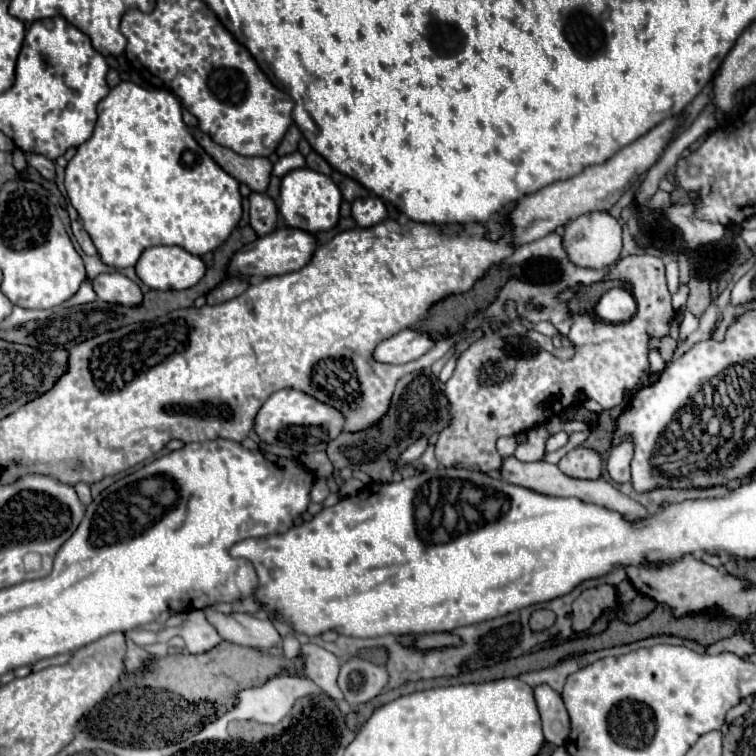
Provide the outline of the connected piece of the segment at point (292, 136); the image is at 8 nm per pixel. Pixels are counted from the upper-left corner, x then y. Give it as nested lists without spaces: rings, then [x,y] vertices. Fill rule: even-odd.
[[[292,124],[292,126],[290,126],[290,130],[288,130],[288,134],[284,136],[284,140],[280,142],[280,146],[278,146],[276,154],[278,154],[278,156],[286,156],[286,154],[292,154],[292,152],[296,152],[300,138],[302,138],[302,132],[300,132],[300,128],[298,128],[296,124]]]

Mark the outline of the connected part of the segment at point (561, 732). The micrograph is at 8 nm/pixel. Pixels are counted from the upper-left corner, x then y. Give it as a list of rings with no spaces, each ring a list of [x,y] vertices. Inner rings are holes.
[[[546,684],[536,686],[534,696],[536,696],[540,716],[542,716],[546,740],[562,746],[570,734],[570,718],[568,718],[566,706],[562,702],[562,696]]]

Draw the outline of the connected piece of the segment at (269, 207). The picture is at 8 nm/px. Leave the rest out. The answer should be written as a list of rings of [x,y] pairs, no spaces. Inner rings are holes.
[[[250,194],[250,226],[256,230],[258,236],[270,234],[278,224],[276,204],[268,194]]]

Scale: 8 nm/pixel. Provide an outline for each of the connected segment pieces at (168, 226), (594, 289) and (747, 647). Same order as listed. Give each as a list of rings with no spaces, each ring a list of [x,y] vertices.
[[[120,82],[116,88],[110,90],[110,94],[98,104],[98,122],[94,128],[94,134],[90,140],[86,140],[84,144],[80,144],[76,148],[74,158],[68,162],[66,166],[66,190],[70,196],[72,206],[78,210],[82,224],[86,228],[86,232],[90,234],[94,246],[98,248],[98,254],[102,256],[104,264],[116,266],[116,268],[126,268],[126,266],[134,266],[140,258],[140,254],[150,248],[150,246],[160,246],[160,244],[168,244],[168,246],[180,246],[186,252],[194,254],[194,256],[204,256],[212,250],[216,250],[228,236],[230,232],[236,228],[236,224],[240,222],[242,216],[242,194],[240,194],[240,182],[230,176],[228,172],[224,172],[210,154],[204,152],[204,148],[194,140],[194,136],[188,132],[184,120],[182,120],[182,106],[176,100],[176,96],[168,90],[148,90],[142,88],[134,82]]]
[[[599,281],[591,286],[582,288],[568,303],[570,313],[580,315],[591,309],[595,302],[610,288],[622,286],[620,281]]]
[[[744,630],[744,634],[736,634],[736,638],[726,638],[720,640],[712,646],[708,646],[710,654],[720,654],[720,652],[732,652],[736,656],[748,656],[754,652],[754,644],[750,638],[750,630]]]

